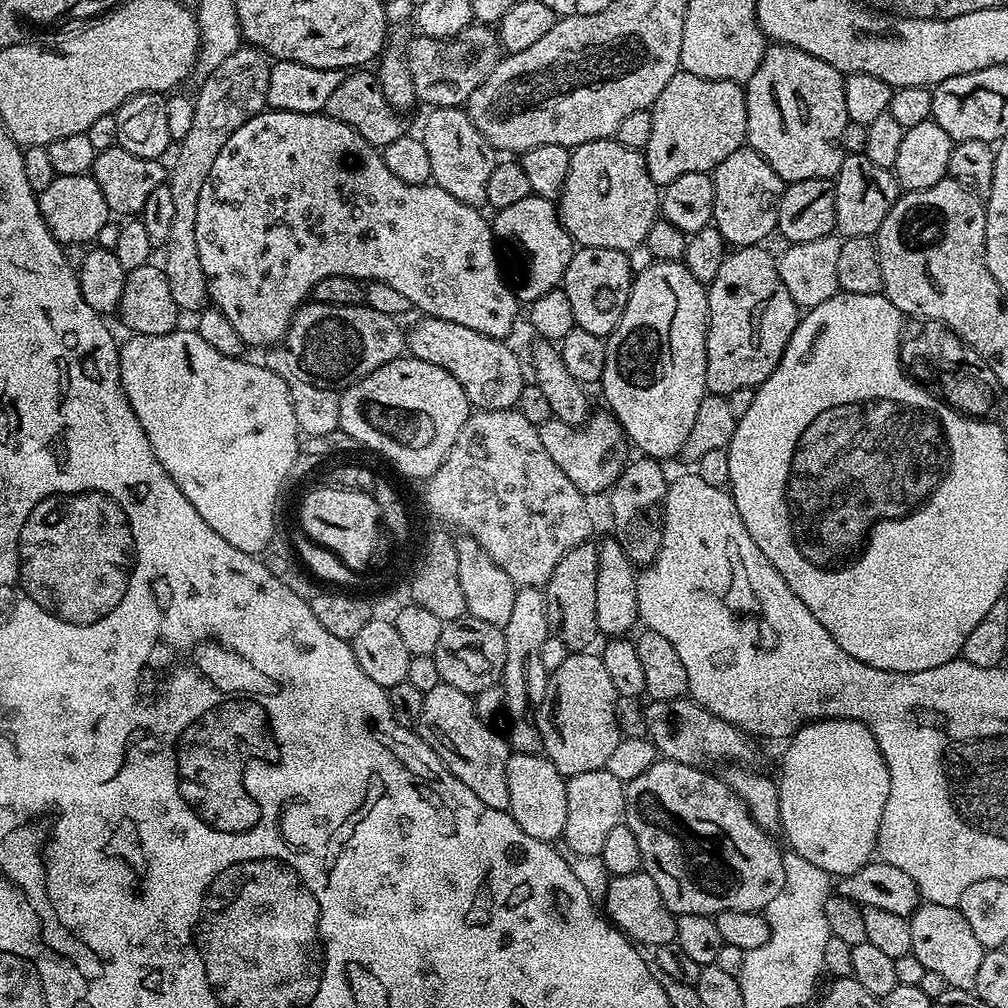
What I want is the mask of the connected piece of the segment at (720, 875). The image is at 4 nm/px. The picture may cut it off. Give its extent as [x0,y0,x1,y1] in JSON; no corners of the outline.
[622,758,785,917]

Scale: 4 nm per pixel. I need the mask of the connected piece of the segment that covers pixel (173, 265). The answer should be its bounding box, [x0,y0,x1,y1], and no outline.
[162,46,270,314]

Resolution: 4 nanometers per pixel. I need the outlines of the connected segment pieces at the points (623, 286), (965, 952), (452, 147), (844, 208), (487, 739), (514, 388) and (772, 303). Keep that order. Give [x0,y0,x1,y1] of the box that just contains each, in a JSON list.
[[562,247,633,338],[908,902,985,991],[422,107,498,208],[834,154,902,237],[418,682,510,810],[406,316,526,412],[706,247,802,396]]

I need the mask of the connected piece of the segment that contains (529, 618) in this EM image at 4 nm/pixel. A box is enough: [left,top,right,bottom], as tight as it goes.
[503,587,550,752]

